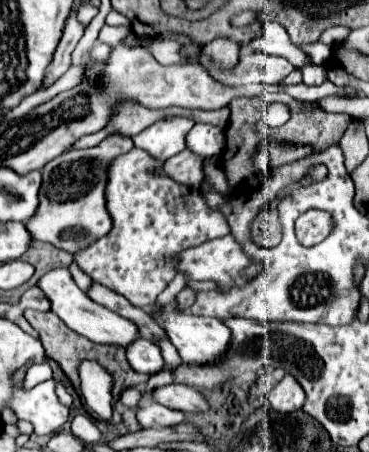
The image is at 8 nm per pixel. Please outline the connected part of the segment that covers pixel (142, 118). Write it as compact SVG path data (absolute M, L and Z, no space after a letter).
M120 103L118 111L114 113L114 119L110 119L110 123L92 135L84 135L74 143L74 149L86 149L86 147L94 147L98 143L102 143L104 139L108 139L110 135L126 135L126 137L134 137L140 131L144 131L146 127L150 127L154 121L158 121L168 113L176 114L177 107L170 107L160 110L151 110L148 107L138 107L138 103Z

